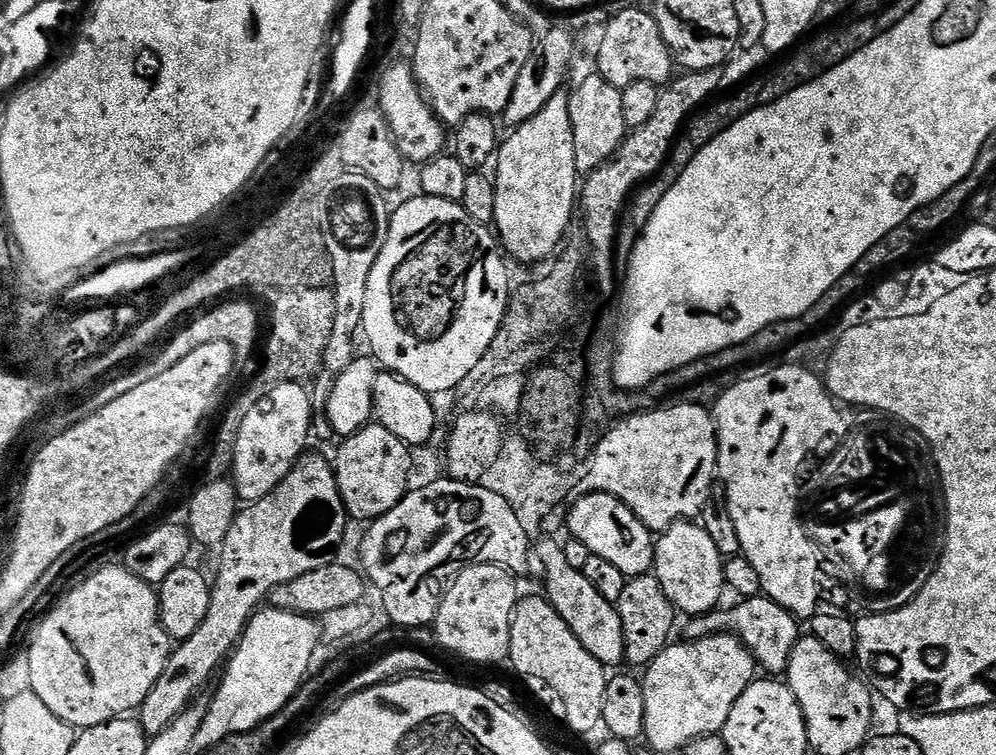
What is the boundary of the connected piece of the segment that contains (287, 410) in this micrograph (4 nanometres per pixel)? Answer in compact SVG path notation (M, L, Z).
M303 383L280 384L249 408L242 422L242 430L238 432L236 451L232 453L231 479L236 485L236 495L241 501L251 502L266 498L290 474L290 470L305 455L312 434L312 397Z

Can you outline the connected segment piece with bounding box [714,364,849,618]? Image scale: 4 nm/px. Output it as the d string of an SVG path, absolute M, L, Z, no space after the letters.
M784 364L761 376L738 381L721 394L714 407L716 445L720 455L718 476L728 487L726 507L734 522L734 530L738 530L740 551L750 566L758 570L758 578L762 578L761 593L778 602L778 606L790 610L790 614L797 618L815 616L822 600L816 596L816 555L813 555L812 544L804 539L803 532L797 527L793 511L796 465L810 448L841 435L849 423L849 415L841 415L832 407L832 401L824 396L824 390L817 383L819 378L815 371L811 372L800 364Z

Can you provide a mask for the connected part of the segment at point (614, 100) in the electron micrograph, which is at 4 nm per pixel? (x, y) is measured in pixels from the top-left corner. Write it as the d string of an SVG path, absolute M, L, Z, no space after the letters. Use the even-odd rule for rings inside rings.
M591 74L576 89L571 89L568 101L570 102L570 122L574 130L574 162L576 171L587 174L598 170L608 163L629 131L626 118L622 118L622 91L606 82L598 74Z

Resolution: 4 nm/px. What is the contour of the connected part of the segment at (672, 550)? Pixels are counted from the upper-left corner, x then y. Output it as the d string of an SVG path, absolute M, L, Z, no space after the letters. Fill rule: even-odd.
M681 522L670 526L665 532L659 533L654 547L654 574L677 613L685 617L701 616L713 611L721 603L719 600L726 593L725 557L721 556L718 546L714 546L714 538L710 538L710 534L706 534L699 523Z

